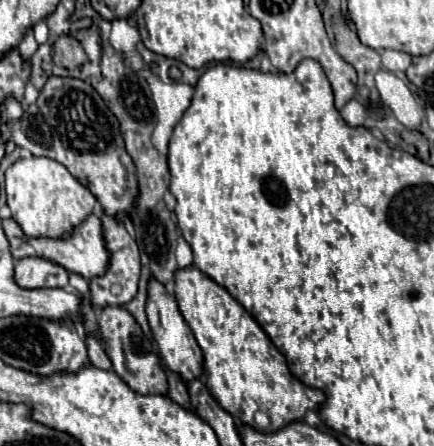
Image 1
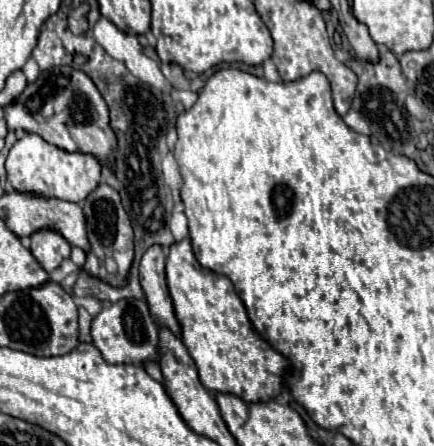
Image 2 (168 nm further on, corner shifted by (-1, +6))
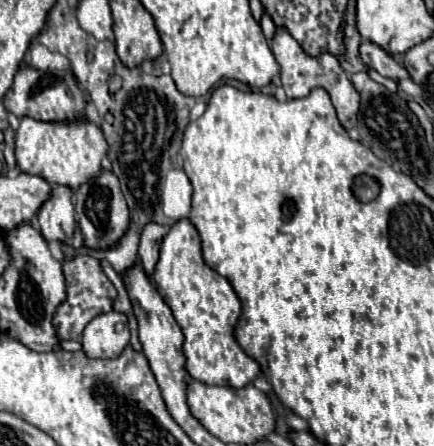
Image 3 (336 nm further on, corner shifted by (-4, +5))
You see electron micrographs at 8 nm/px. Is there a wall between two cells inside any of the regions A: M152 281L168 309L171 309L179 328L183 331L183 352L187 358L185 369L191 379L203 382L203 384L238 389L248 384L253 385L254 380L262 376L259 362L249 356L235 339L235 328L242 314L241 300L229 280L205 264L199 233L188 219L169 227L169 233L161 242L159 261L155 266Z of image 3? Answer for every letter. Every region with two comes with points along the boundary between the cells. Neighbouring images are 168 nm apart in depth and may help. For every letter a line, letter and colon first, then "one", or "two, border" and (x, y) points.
A: one

